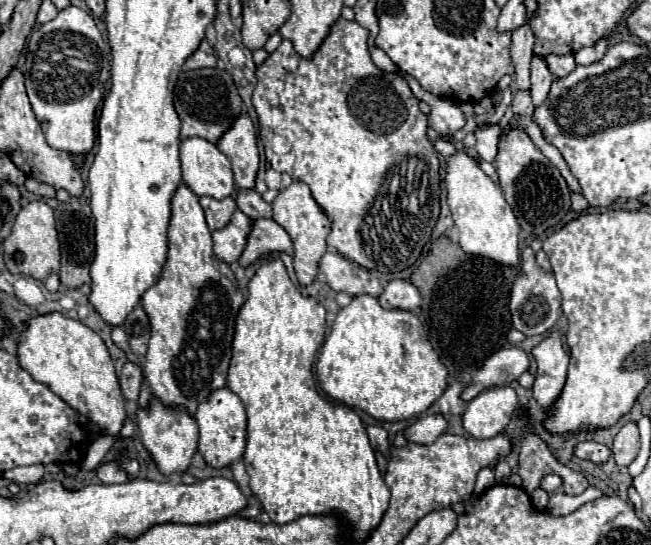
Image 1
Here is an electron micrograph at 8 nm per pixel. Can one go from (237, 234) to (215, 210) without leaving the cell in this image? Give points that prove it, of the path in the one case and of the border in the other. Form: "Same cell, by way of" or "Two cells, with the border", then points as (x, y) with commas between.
Two cells, with the border (212, 232), (226, 227), (238, 208)

